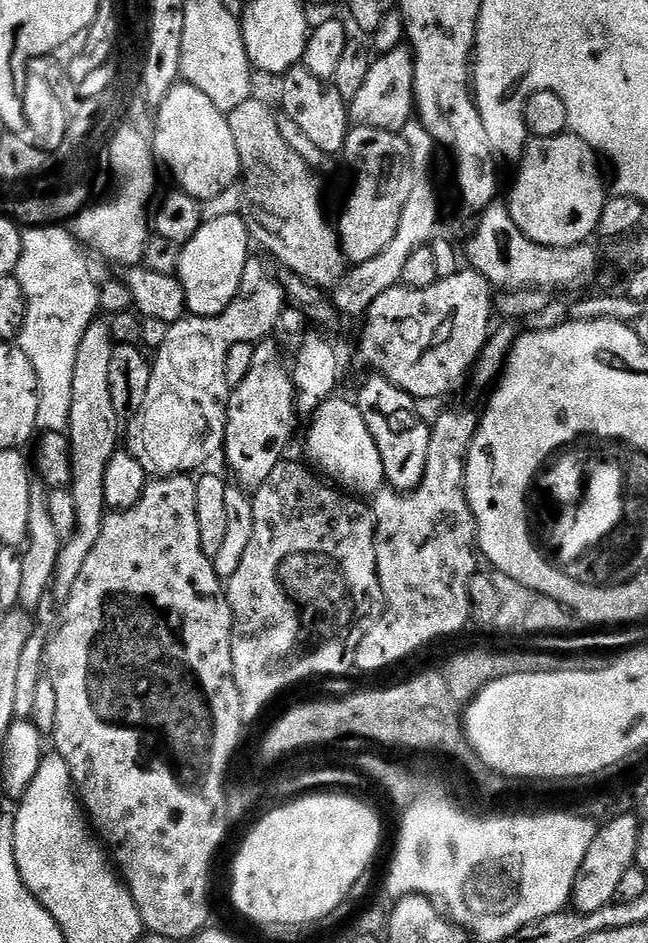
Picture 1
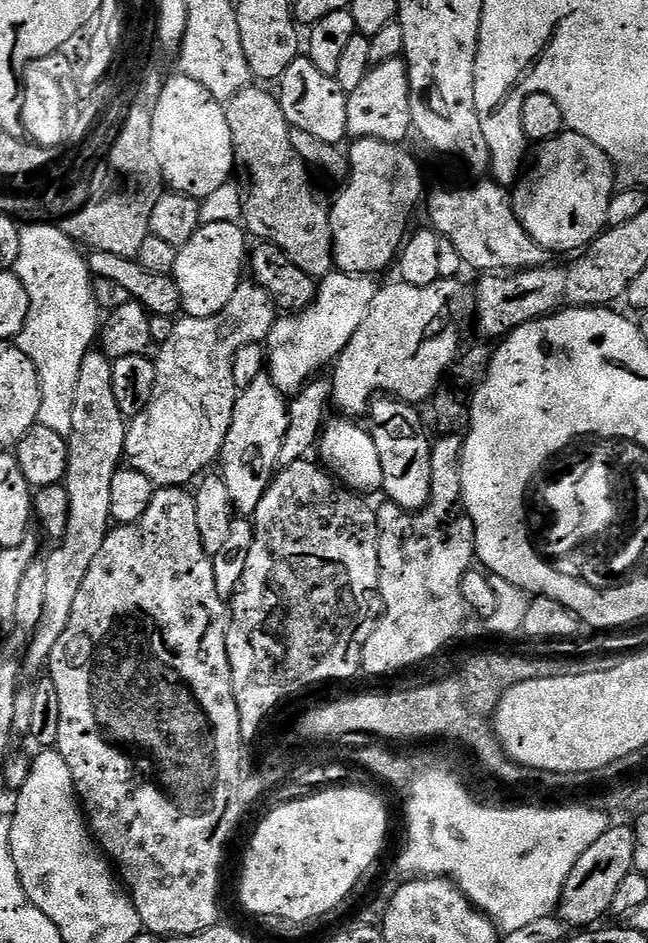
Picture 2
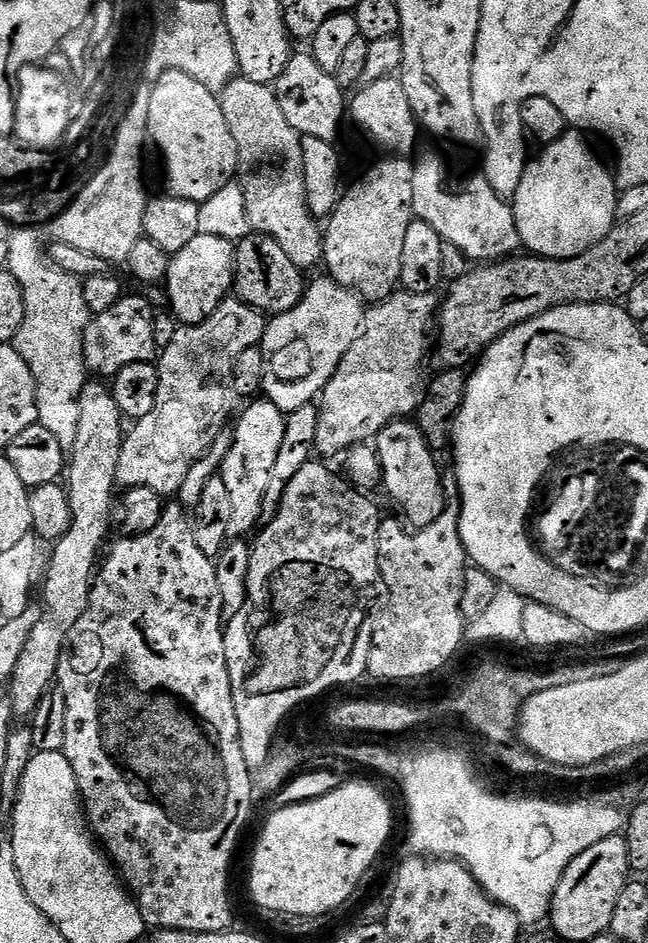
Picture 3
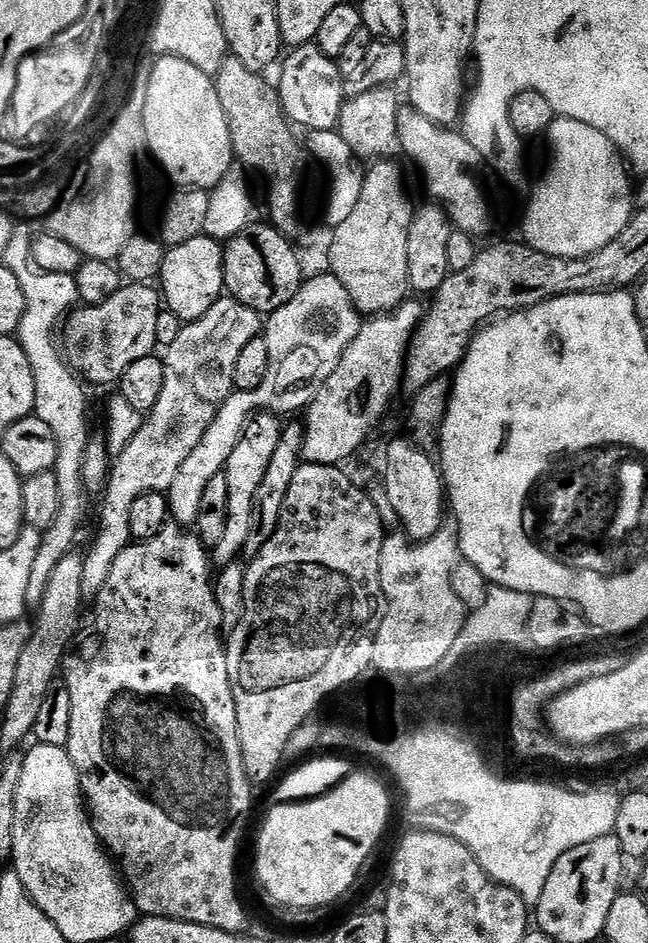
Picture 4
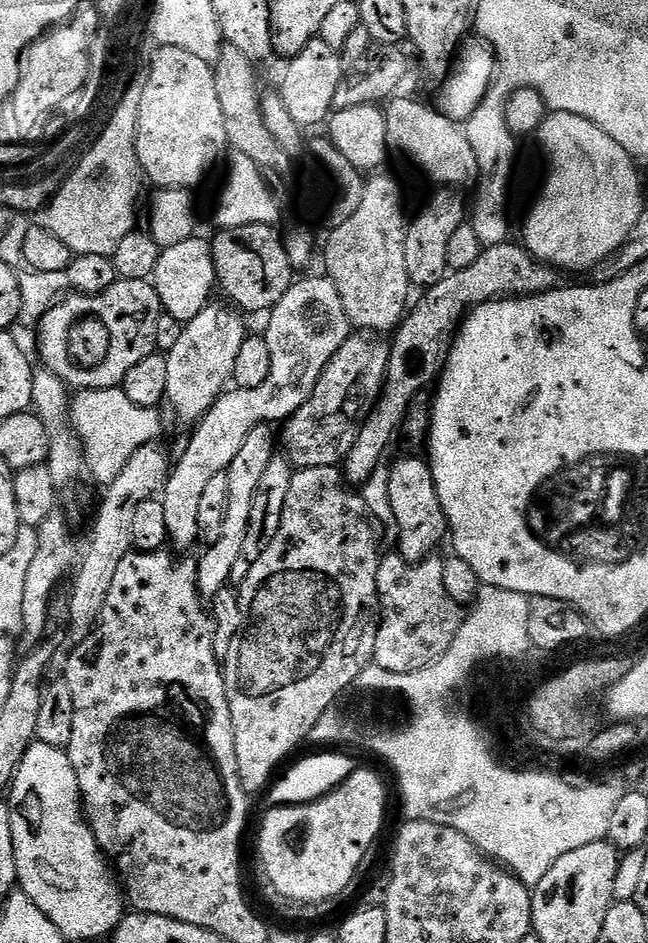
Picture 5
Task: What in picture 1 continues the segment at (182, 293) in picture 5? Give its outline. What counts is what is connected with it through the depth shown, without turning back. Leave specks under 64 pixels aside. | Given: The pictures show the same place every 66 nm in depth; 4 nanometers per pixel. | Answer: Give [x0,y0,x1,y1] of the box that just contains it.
[179,214,250,316]

